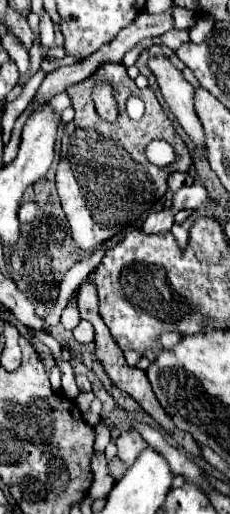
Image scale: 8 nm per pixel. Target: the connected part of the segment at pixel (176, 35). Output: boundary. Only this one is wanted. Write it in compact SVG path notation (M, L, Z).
M171 29L171 31L167 31L163 37L161 37L161 41L163 41L163 45L167 45L169 49L179 49L183 43L187 43L189 41L189 31L181 31L181 29Z

